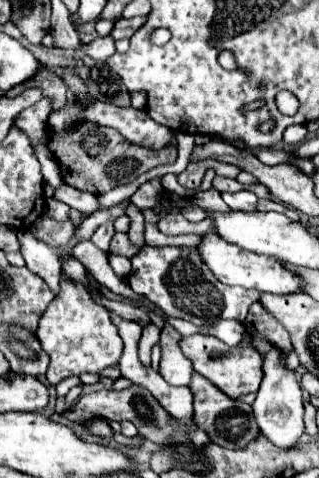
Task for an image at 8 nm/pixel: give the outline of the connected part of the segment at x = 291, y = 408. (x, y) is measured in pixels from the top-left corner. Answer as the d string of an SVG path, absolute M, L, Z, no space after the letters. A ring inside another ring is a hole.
M271 346L271 350L265 354L263 360L263 382L257 392L257 398L253 402L253 416L257 418L259 430L279 448L291 448L299 444L303 428L303 398L301 398L301 386L293 370L281 362L283 350L277 346Z

